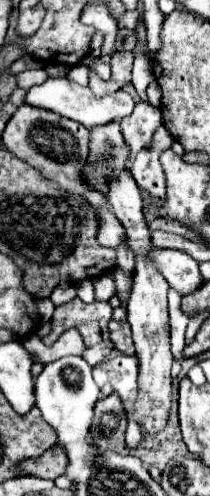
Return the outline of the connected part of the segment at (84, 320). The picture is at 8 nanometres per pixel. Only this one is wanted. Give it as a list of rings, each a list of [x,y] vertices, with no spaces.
[[[79,297],[73,301],[55,307],[53,313],[53,331],[43,339],[45,345],[53,345],[59,335],[65,329],[77,329],[83,337],[85,351],[83,359],[95,367],[97,363],[105,361],[107,355],[113,351],[113,343],[109,339],[109,329],[107,323],[111,319],[111,305],[109,303],[83,303]]]

